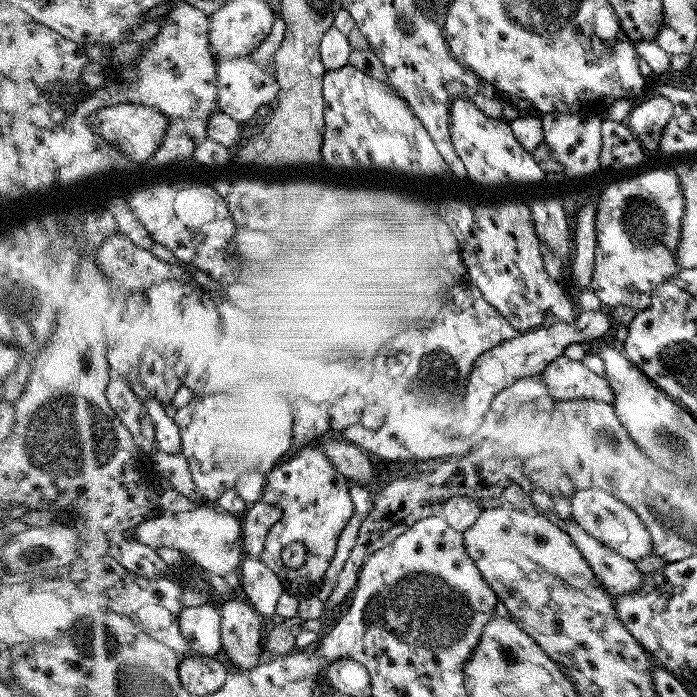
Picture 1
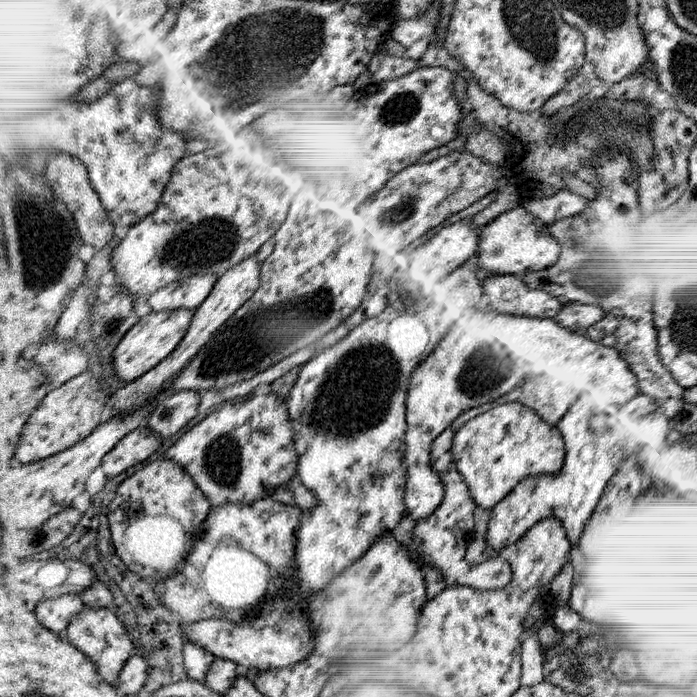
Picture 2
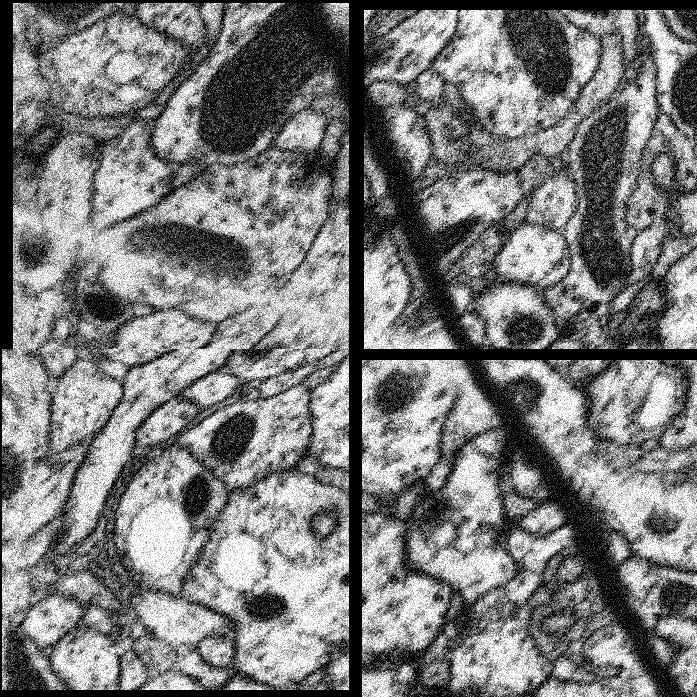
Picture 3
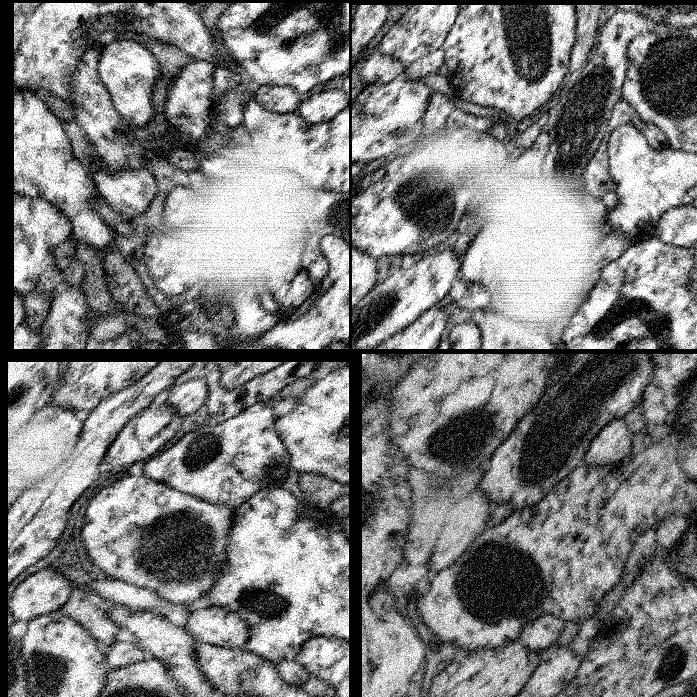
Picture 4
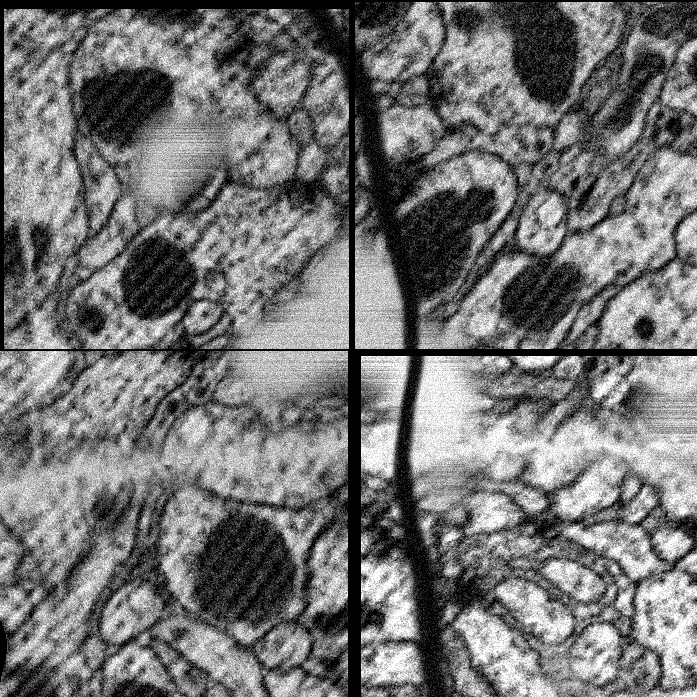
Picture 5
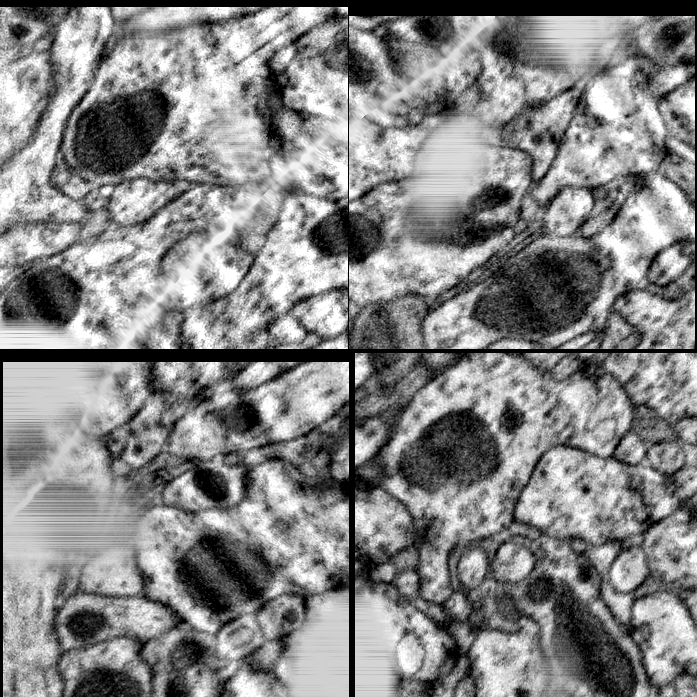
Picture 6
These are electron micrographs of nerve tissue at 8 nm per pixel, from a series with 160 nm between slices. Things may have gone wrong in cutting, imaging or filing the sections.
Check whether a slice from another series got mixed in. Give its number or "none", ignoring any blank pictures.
1

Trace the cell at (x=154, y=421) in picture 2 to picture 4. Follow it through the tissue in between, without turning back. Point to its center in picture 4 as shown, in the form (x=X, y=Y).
(x=190, y=397)

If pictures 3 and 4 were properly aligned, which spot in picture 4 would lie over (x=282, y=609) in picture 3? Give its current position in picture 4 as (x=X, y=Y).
(x=282, y=601)

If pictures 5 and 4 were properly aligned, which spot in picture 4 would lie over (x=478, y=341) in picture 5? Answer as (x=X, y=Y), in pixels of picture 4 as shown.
(x=462, y=285)

